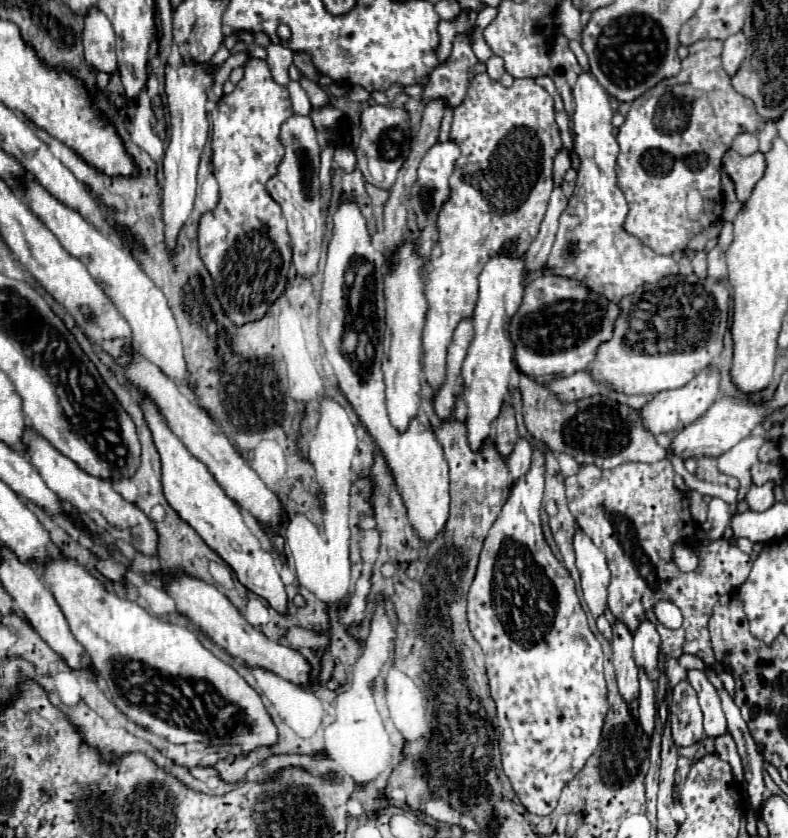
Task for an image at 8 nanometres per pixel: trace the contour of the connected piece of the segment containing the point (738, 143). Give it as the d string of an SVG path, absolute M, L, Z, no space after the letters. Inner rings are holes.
M738 134L732 142L732 148L742 156L754 154L754 152L758 152L758 138L756 138L756 134Z

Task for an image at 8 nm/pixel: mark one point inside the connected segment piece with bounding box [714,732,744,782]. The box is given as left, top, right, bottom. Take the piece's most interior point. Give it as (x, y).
(725, 747)

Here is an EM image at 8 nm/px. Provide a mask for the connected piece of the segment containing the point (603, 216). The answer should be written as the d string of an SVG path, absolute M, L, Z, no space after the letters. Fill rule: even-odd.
M582 72L578 76L578 82L574 86L574 148L582 160L582 166L578 170L578 182L576 190L568 202L566 212L560 218L560 228L556 234L556 242L552 246L550 258L548 258L548 268L554 274L576 278L582 284L586 284L590 290L596 294L606 296L612 302L620 302L624 296L630 296L638 286L642 284L654 284L666 276L672 276L678 272L678 264L674 262L672 256L662 256L644 246L636 236L630 236L622 224L628 212L626 200L622 190L616 186L616 156L618 156L618 142L612 136L612 108L608 94L604 88L596 82L596 78L590 72Z

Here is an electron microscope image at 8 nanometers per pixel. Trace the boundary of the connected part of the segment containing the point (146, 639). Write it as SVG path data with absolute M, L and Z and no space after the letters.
M54 560L46 566L42 580L52 588L72 634L86 648L94 670L106 680L112 704L134 724L166 738L172 744L204 742L206 746L238 746L244 756L260 746L278 742L278 730L266 712L258 692L228 664L202 646L192 630L150 616L138 604L108 592L100 580L90 576L76 560Z

